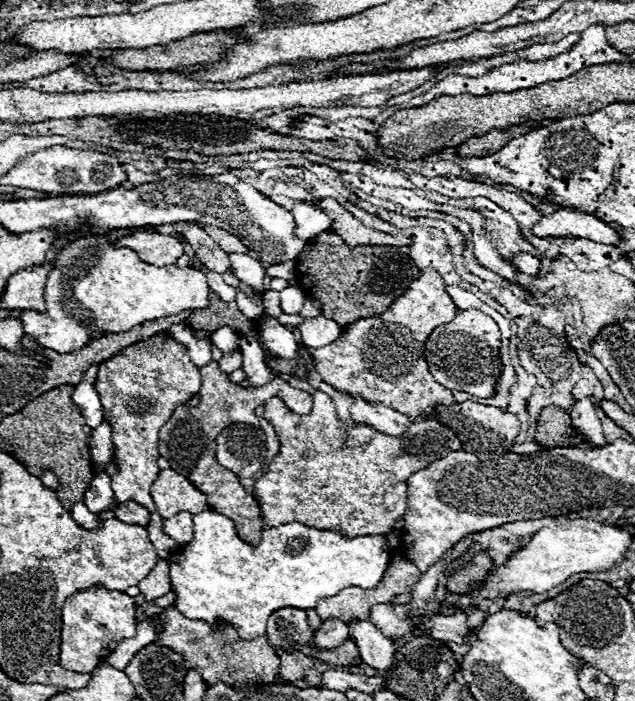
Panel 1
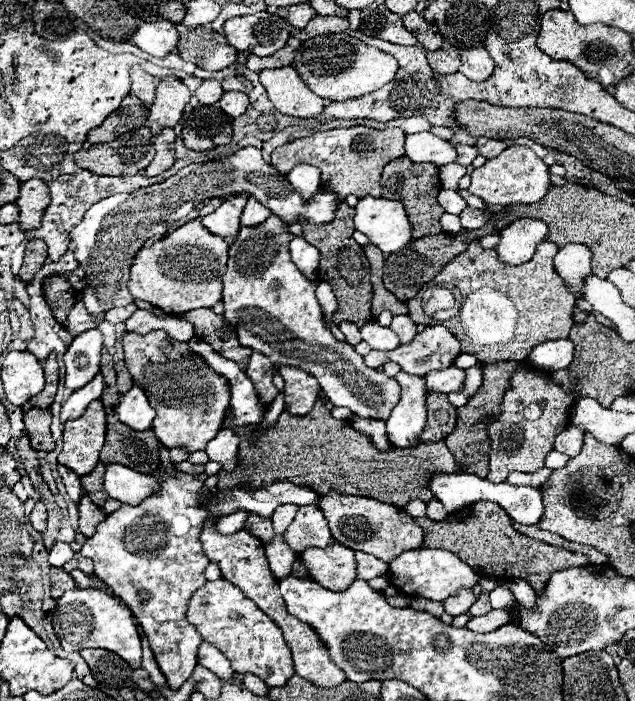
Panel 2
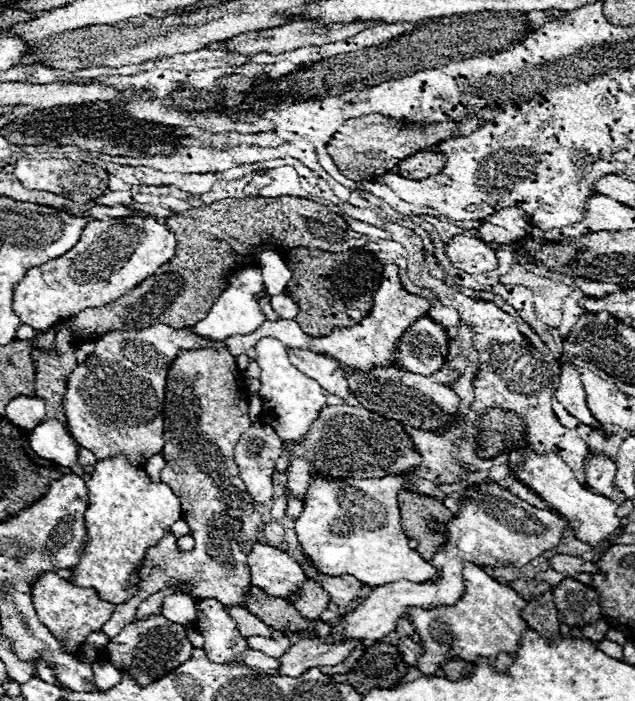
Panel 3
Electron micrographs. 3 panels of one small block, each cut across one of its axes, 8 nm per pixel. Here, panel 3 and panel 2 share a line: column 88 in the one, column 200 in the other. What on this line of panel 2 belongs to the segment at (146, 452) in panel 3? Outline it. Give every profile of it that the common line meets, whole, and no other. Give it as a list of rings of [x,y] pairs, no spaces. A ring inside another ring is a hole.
[[[152,330],[144,336],[126,334],[122,340],[126,366],[136,384],[140,384],[156,410],[152,430],[166,448],[184,448],[186,452],[206,450],[206,444],[222,430],[222,420],[230,406],[230,384],[214,372],[200,356],[192,354],[188,342],[170,338],[164,330]]]

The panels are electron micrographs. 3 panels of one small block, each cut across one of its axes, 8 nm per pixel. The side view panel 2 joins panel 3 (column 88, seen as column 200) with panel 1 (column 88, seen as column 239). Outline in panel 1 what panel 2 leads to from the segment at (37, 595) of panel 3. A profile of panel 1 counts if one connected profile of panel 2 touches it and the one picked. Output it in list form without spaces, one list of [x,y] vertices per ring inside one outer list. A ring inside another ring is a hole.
[[[92,586],[88,590],[74,592],[62,606],[62,644],[60,666],[74,672],[92,672],[96,664],[106,658],[122,638],[136,634],[136,604],[124,592],[108,590],[104,586]]]

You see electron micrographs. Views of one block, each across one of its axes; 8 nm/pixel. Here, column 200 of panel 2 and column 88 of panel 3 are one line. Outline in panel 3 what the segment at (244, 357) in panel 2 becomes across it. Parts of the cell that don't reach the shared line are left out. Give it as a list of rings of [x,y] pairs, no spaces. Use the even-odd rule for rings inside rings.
[[[278,196],[276,200],[220,200],[204,208],[190,208],[184,214],[170,216],[166,228],[176,236],[176,256],[168,264],[162,264],[154,276],[126,292],[120,300],[70,316],[66,326],[74,340],[82,338],[88,342],[98,340],[110,330],[138,330],[156,324],[190,328],[208,314],[220,292],[228,286],[228,276],[236,268],[258,264],[256,258],[264,250],[304,246],[344,252],[368,242],[368,236],[354,232],[346,220],[330,212],[328,206],[298,196]]]

